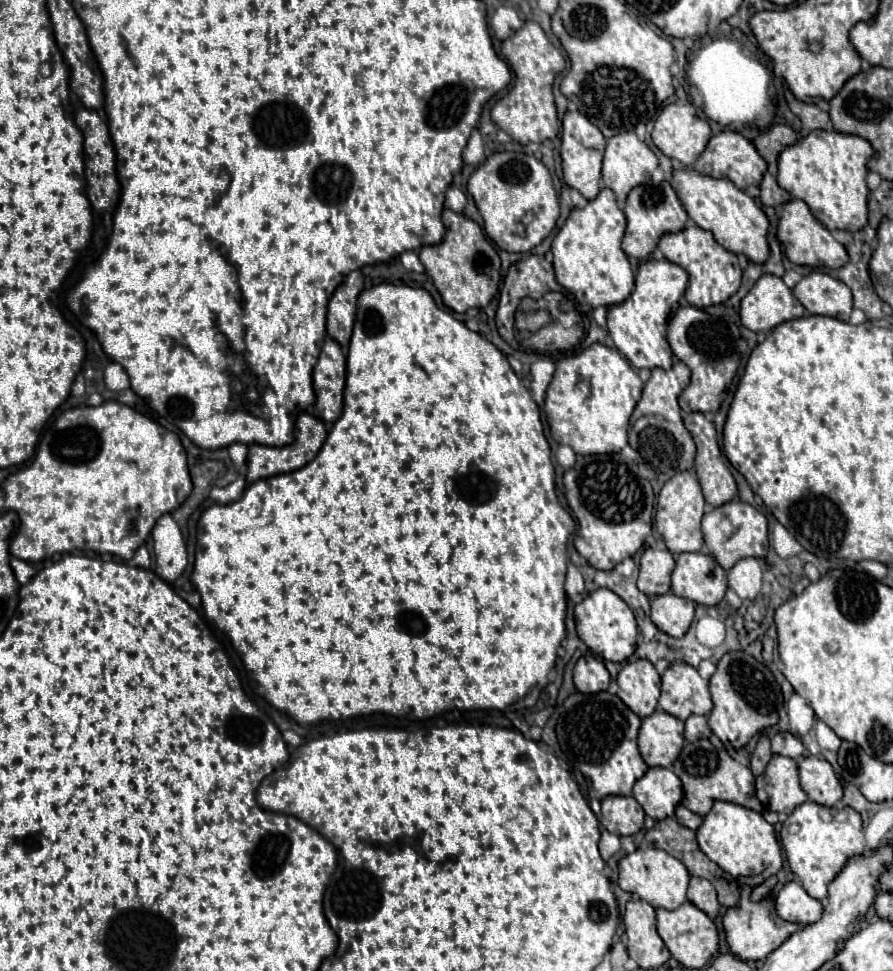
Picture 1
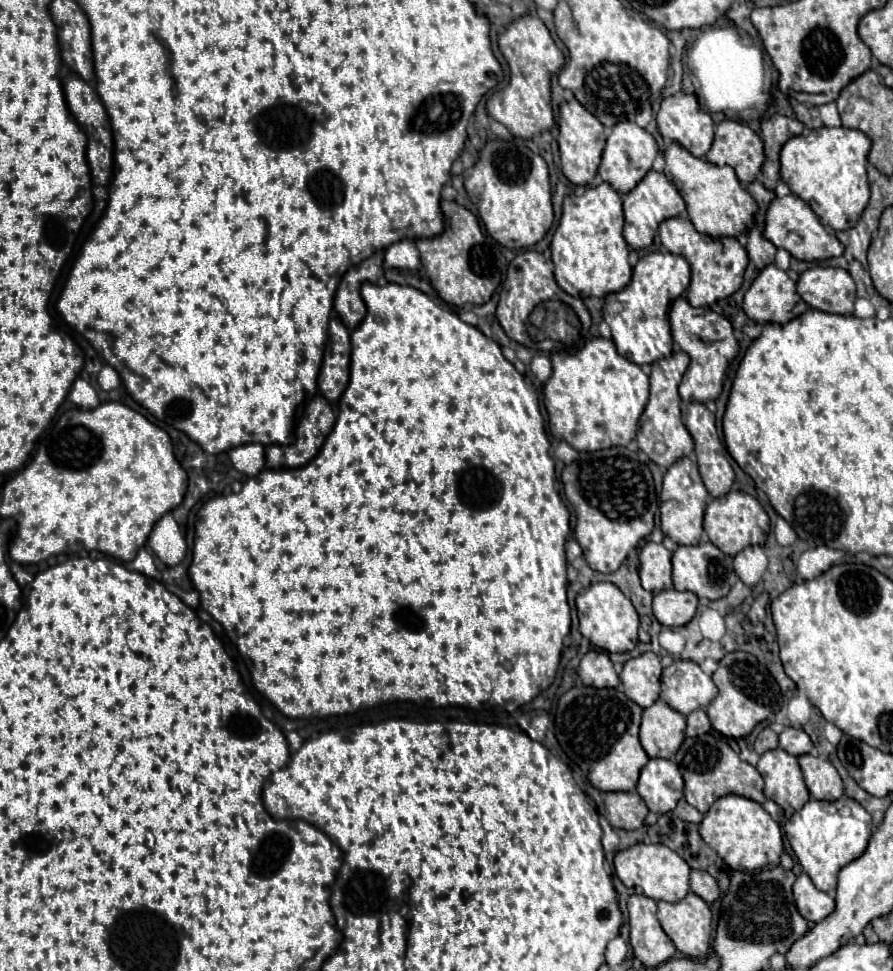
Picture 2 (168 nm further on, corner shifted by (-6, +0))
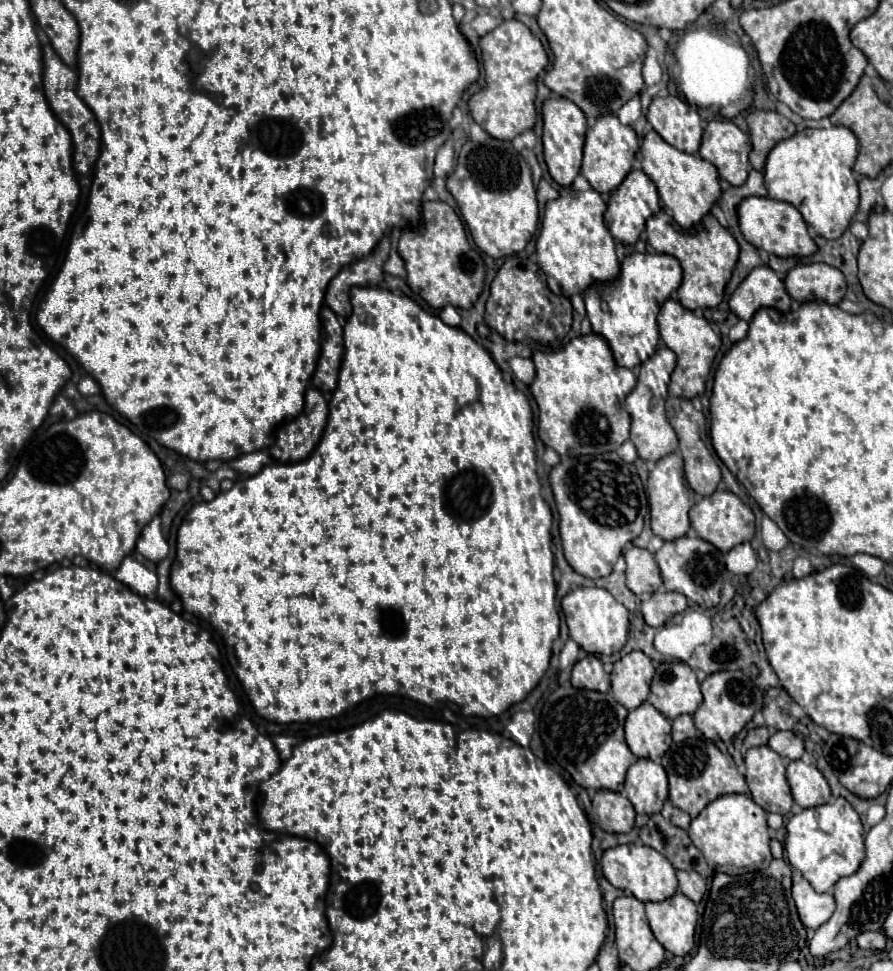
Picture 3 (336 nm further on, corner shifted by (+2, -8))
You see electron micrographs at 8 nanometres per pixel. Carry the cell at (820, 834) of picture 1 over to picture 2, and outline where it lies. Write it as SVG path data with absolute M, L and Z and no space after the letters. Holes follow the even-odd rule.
M848 798L842 800L842 804L850 808L850 814L842 814L830 802L810 800L784 826L786 838L802 870L812 878L816 888L820 888L822 892L832 892L836 888L836 874L840 872L840 868L858 858L872 836L872 816L856 800Z

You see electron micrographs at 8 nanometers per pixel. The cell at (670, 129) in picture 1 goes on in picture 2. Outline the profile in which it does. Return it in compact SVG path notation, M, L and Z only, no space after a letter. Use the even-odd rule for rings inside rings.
M694 94L664 98L656 122L662 138L678 142L696 158L704 158L712 146L714 122L710 114L700 108Z

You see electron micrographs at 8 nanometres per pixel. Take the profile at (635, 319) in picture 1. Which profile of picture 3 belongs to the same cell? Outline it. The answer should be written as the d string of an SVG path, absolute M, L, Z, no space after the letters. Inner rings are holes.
M634 252L622 260L618 278L610 282L590 284L584 290L582 296L592 330L608 340L616 364L624 368L634 368L656 352L660 340L656 316L660 312L660 306L668 300L670 292L680 286L680 282L682 268L674 256L656 252Z

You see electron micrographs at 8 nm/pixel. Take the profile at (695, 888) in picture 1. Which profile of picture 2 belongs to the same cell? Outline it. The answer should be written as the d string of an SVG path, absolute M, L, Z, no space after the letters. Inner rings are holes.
M692 870L692 874L690 874L690 888L692 888L694 894L698 894L708 904L712 904L720 896L720 888L718 888L716 880L708 872Z

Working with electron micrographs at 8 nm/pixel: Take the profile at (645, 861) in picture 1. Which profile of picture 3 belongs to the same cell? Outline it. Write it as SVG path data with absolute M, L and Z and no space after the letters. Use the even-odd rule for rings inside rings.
M632 842L632 844L620 844L614 848L608 848L602 858L602 872L606 876L606 880L624 890L624 892L632 892L638 900L642 902L660 902L670 898L676 888L678 888L678 880L676 880L676 870L672 868L672 864L654 848L650 846L642 846L640 842Z

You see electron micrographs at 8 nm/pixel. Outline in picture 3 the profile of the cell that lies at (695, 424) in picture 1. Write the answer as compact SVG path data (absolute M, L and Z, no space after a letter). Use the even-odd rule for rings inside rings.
M668 398L666 400L666 414L668 414L668 420L680 440L680 454L684 458L684 474L686 474L690 488L698 496L710 496L716 490L718 482L722 480L722 474L720 474L720 468L714 462L714 458L706 446L706 418L704 418L704 414L698 412L692 406L692 402L684 400L684 398Z

